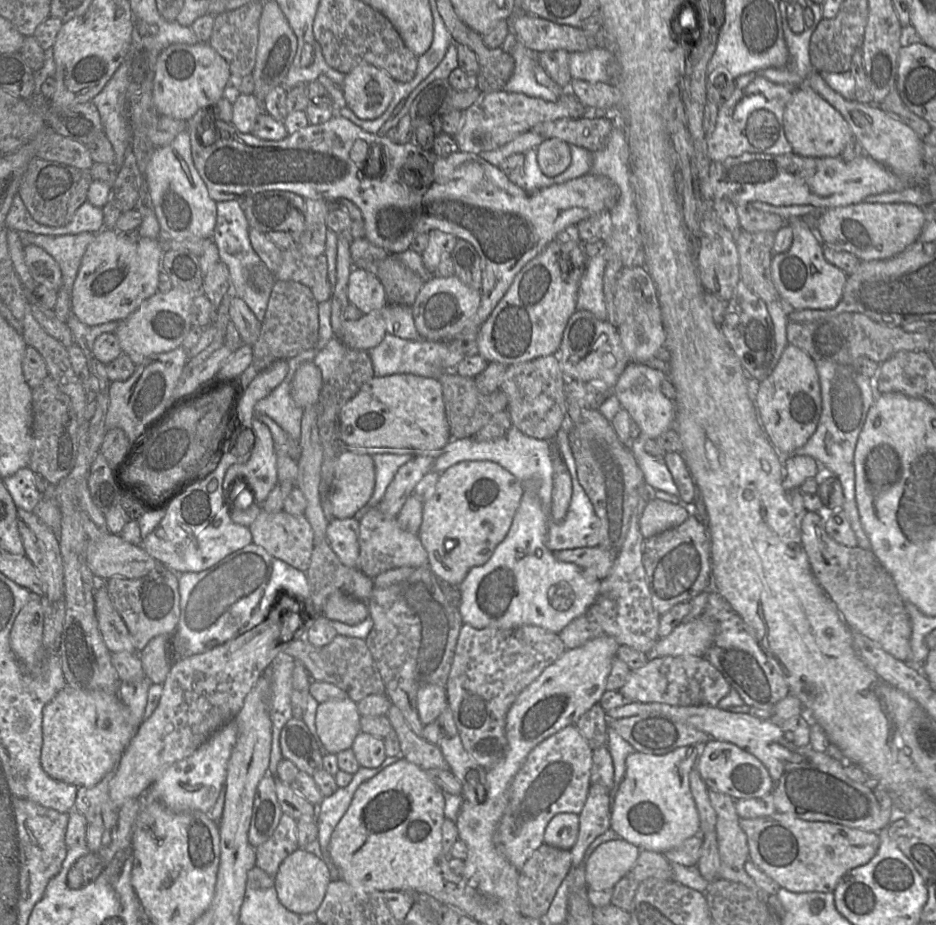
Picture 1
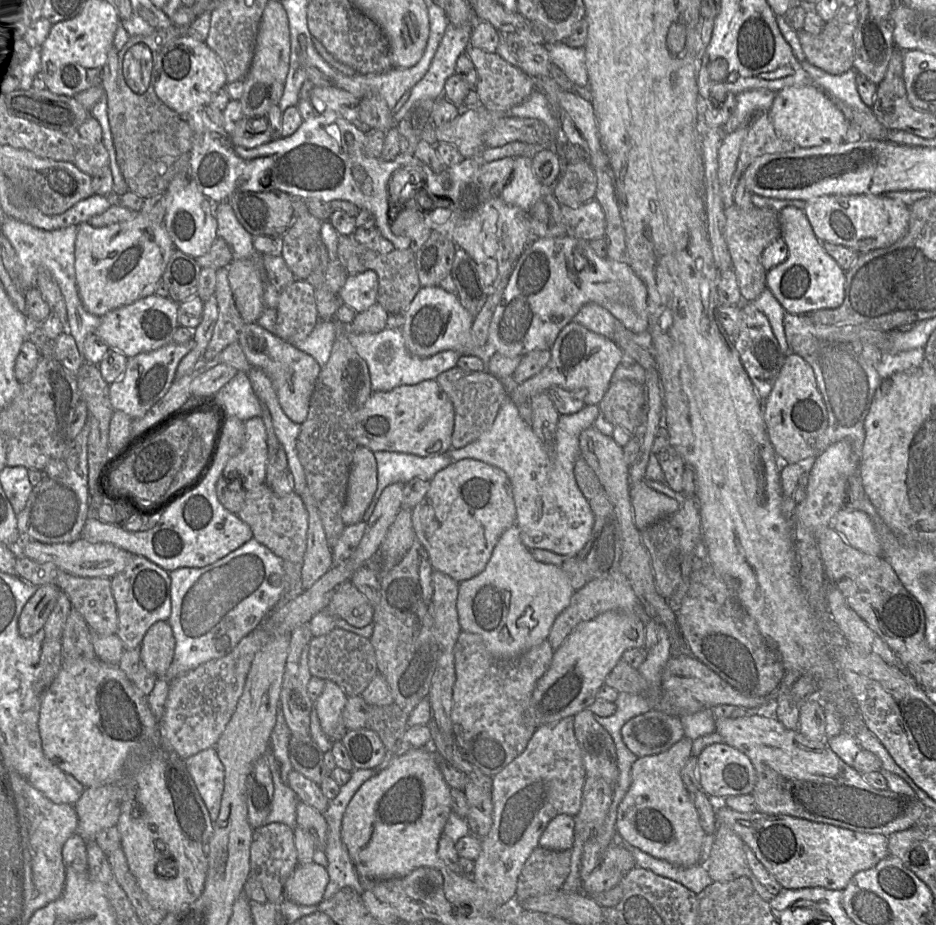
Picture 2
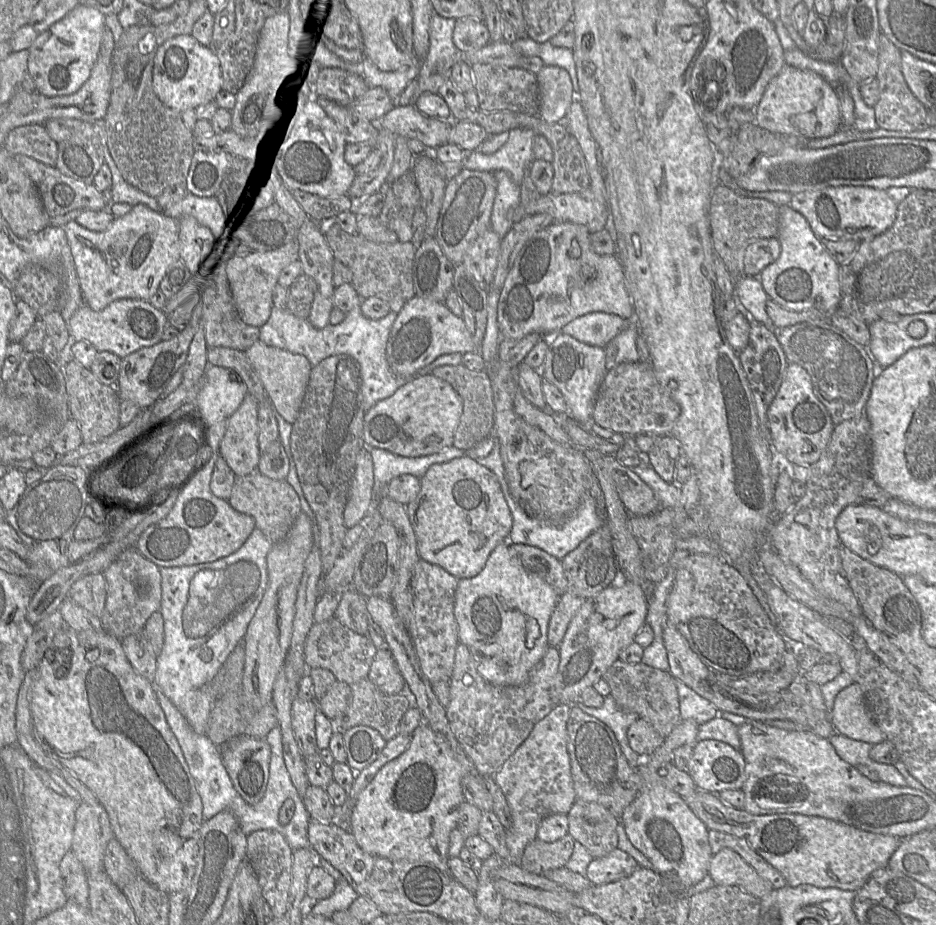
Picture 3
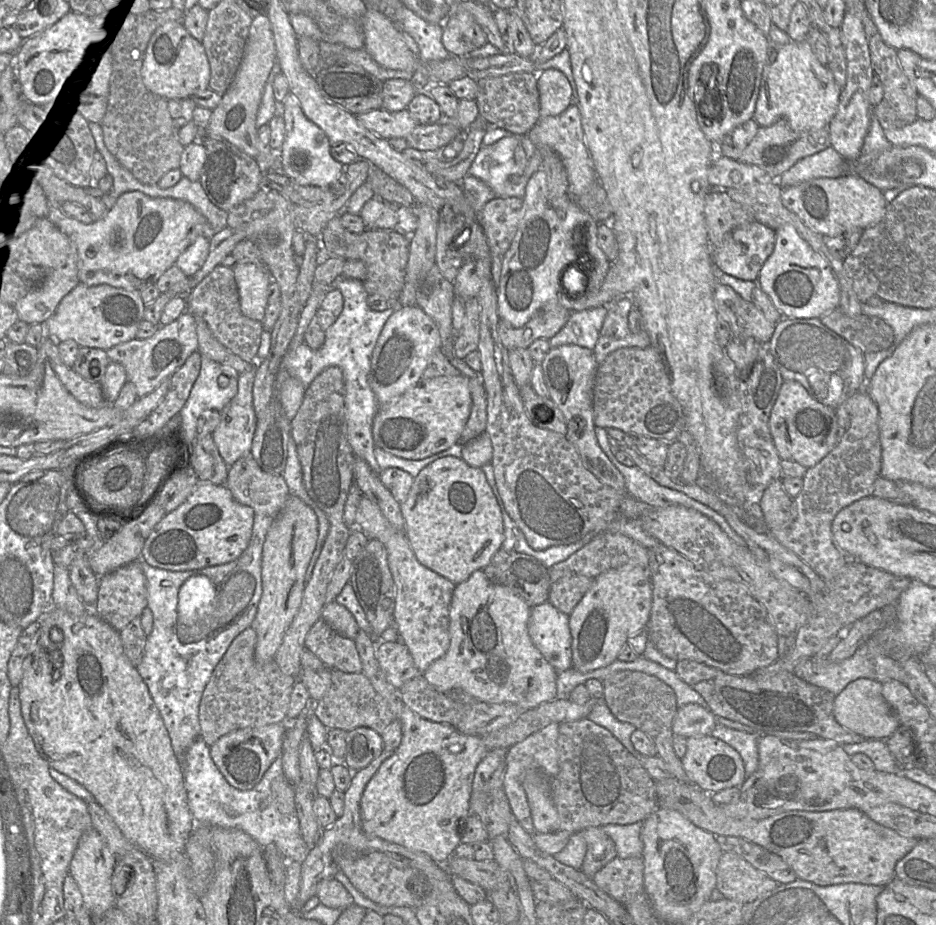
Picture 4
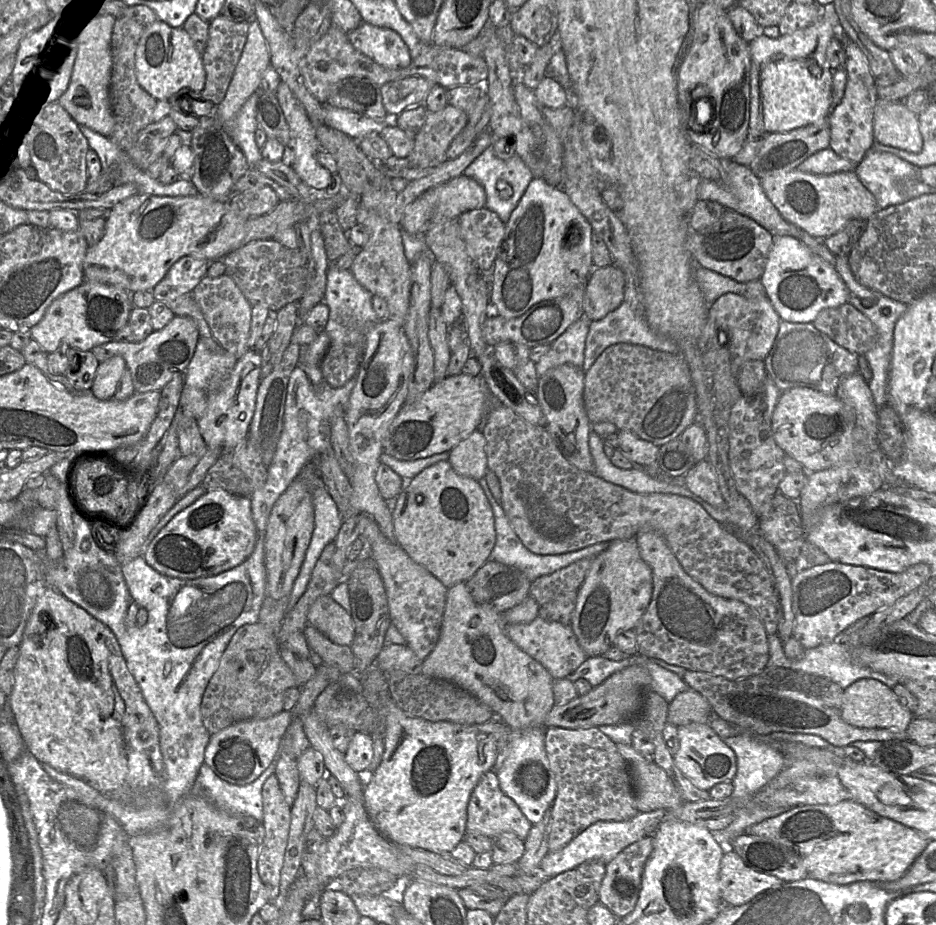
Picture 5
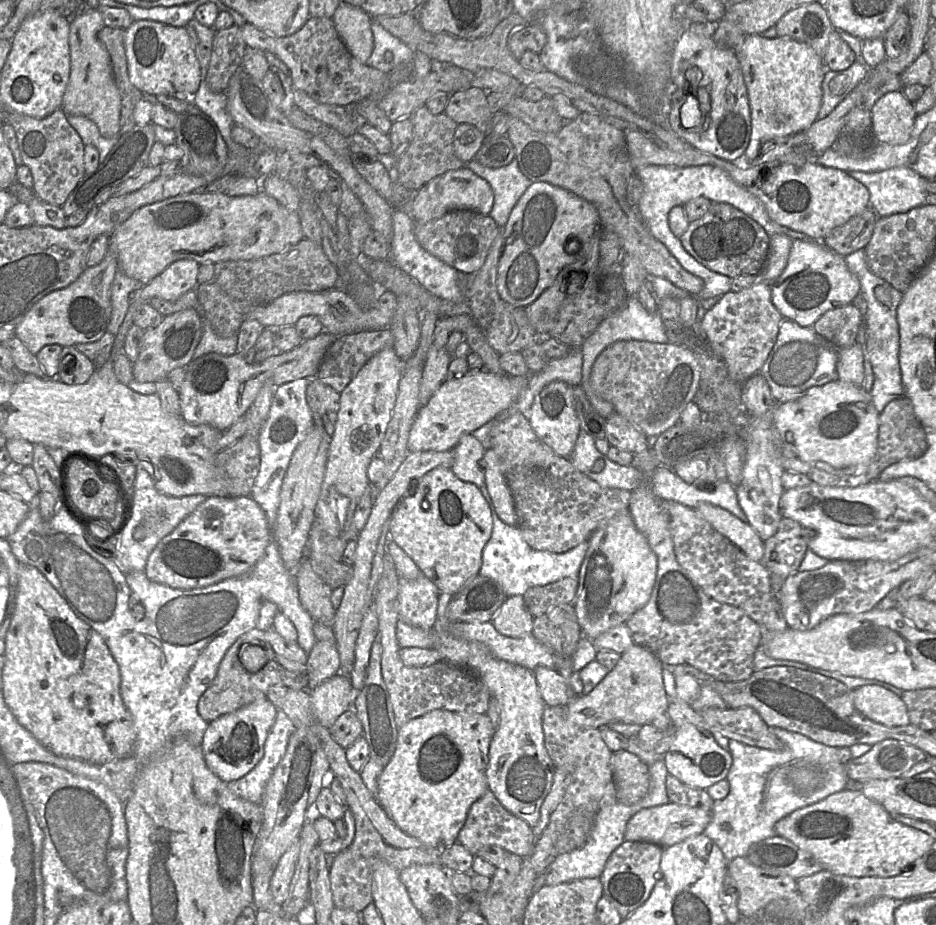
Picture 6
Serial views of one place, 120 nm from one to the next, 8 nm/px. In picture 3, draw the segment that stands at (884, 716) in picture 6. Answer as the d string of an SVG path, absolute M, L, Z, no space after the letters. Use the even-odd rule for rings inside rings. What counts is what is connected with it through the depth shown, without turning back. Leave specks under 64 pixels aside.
M852 683L841 690L835 698L831 723L835 733L871 745L885 740L885 735L873 720L864 698L862 688Z

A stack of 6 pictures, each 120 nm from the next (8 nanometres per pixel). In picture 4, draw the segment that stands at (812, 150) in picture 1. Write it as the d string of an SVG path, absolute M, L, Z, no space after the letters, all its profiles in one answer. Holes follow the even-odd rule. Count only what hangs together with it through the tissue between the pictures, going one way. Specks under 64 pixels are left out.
M806 39L771 45L752 119L759 127L784 122L795 131L827 128L837 112L840 94L832 72L820 63Z

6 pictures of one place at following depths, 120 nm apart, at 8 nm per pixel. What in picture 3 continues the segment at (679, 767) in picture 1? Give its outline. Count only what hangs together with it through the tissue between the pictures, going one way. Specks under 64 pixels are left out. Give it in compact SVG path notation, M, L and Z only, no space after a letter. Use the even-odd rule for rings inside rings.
M681 720L665 738L663 744L638 765L641 777L640 791L635 800L625 809L621 822L635 848L652 863L652 868L668 881L669 887L686 892L687 887L701 881L708 873L713 855L709 829L694 814L683 798L669 789L660 779L658 769L672 762L673 752L682 745L693 746L697 742L699 725L693 720Z

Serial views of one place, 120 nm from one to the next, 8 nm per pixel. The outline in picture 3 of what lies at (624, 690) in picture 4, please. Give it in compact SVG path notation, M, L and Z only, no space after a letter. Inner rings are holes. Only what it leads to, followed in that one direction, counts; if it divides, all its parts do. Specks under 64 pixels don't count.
M617 659L604 672L602 679L609 685L610 695L619 709L637 714L640 719L650 723L663 738L666 738L682 720L678 690L670 672L641 662L630 664Z

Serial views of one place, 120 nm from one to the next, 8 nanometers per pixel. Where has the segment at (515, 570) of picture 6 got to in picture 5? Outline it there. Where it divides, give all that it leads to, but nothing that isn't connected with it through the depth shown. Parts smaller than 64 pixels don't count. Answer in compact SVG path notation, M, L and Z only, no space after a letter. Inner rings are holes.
M485 477L481 478L478 482L483 488L485 495L492 506L495 518L496 542L492 550L492 553L489 557L489 560L500 562L505 565L518 568L526 575L526 577L531 582L533 582L540 576L552 574L553 572L562 569L577 560L583 558L594 558L597 554L605 550L612 542L614 542L614 541L599 542L576 551L562 554L540 555L532 553L523 545L522 541L513 530L511 523L506 517L500 503L498 503L493 497Z

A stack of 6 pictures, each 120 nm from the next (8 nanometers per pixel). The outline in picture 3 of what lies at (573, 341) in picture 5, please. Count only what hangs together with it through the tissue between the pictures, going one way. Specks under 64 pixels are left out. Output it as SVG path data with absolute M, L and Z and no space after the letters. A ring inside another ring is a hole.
M594 311L578 316L563 326L560 332L586 344L605 347L627 326L638 328L635 320L627 321L617 314Z

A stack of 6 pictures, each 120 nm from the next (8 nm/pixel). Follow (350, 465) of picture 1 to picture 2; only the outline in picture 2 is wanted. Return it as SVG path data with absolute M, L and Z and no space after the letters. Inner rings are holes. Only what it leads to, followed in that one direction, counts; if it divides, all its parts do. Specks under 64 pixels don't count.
M358 445L353 453L347 496L342 509L342 519L346 526L363 520L377 487L378 465L374 452Z

